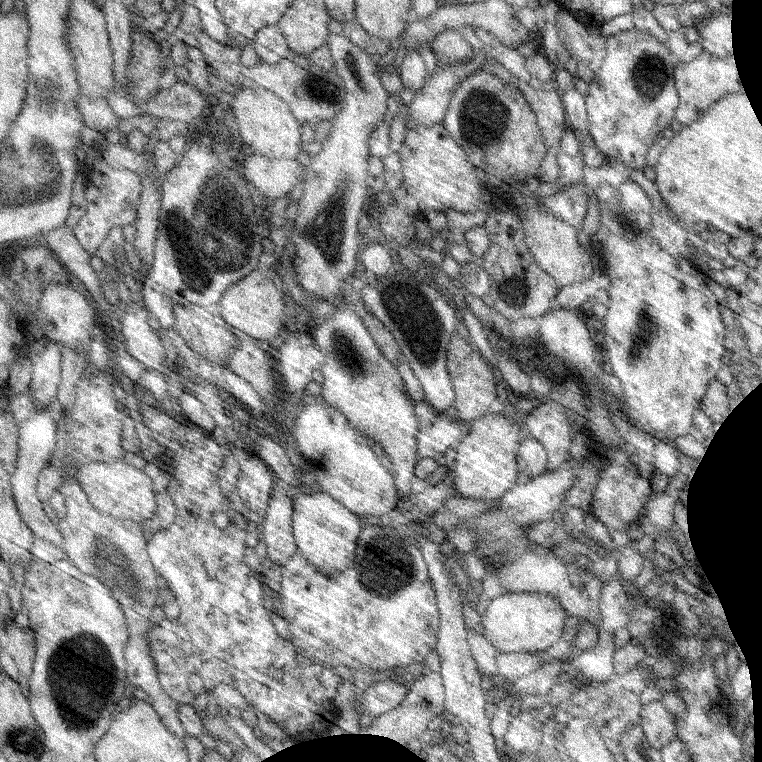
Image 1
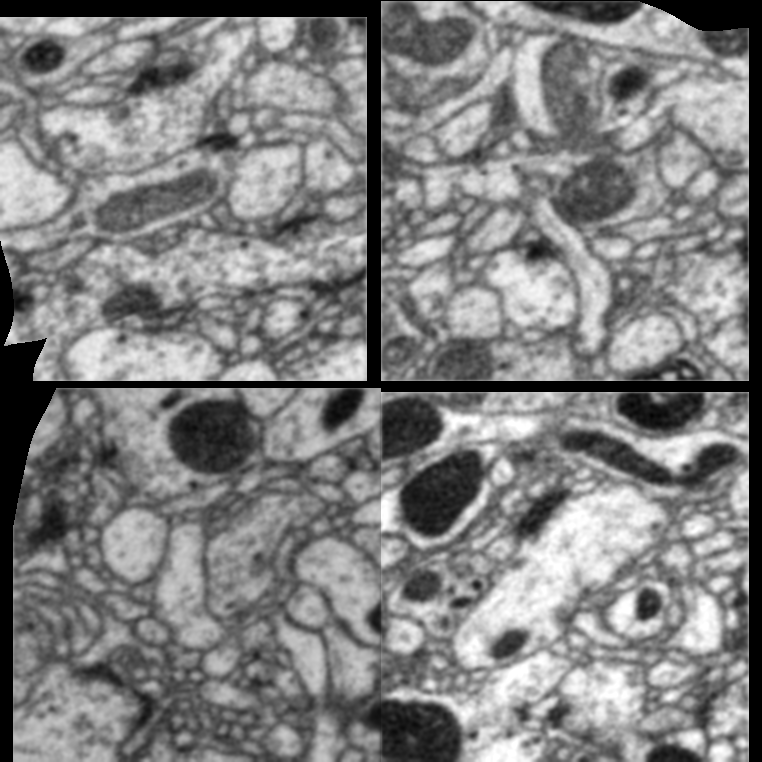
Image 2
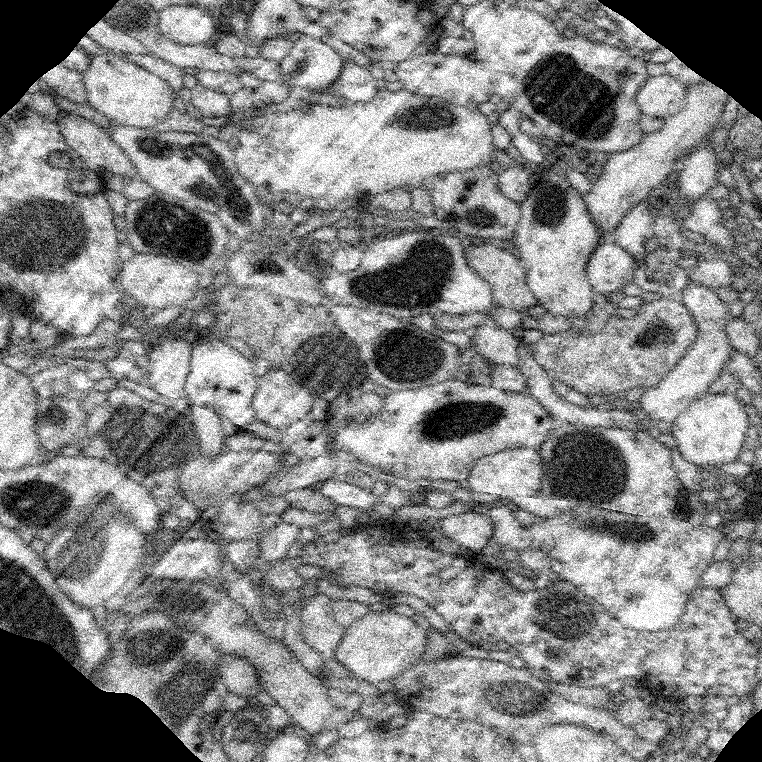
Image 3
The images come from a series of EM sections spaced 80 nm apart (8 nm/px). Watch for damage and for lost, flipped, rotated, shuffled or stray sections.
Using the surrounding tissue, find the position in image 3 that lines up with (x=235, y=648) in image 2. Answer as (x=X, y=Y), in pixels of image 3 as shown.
(x=692, y=280)

